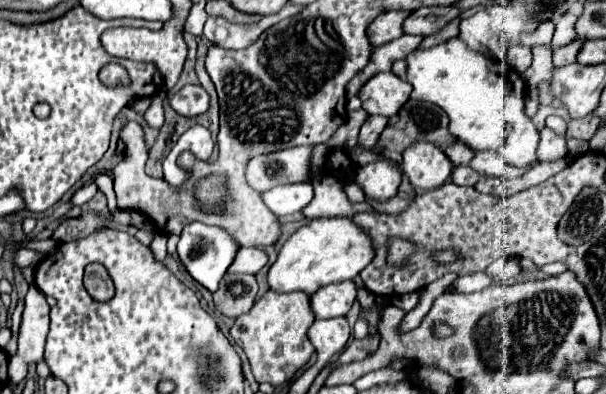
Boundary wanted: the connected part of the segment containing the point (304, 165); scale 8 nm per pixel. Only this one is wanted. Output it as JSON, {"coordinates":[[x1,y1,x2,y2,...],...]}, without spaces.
{"coordinates":[[297,146,285,152,255,156,247,164,247,182,257,192,267,192,281,184,309,182,313,146]]}

